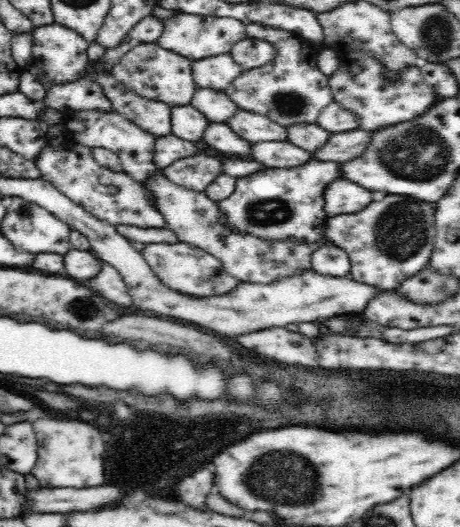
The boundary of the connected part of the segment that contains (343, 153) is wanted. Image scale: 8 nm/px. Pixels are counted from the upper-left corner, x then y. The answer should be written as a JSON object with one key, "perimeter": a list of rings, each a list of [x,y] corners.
{"perimeter":[[[361,128],[355,131],[347,131],[347,133],[337,133],[331,135],[331,139],[327,141],[327,147],[321,147],[315,157],[323,159],[323,161],[349,161],[355,159],[363,153],[363,149],[369,147],[371,141],[371,132]]]}

